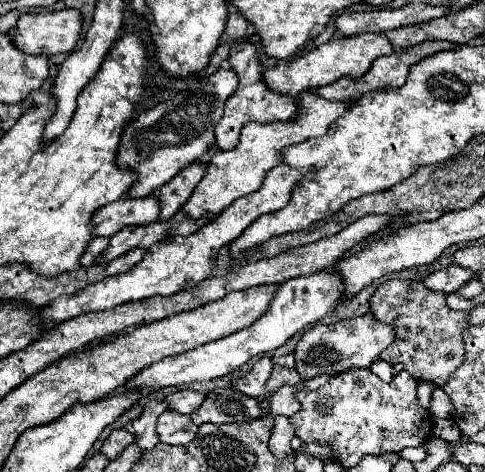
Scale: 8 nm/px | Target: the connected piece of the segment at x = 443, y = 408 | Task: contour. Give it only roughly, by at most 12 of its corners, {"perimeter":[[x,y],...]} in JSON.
{"perimeter":[[441,387],[431,395],[433,417],[453,417],[453,403]]}

